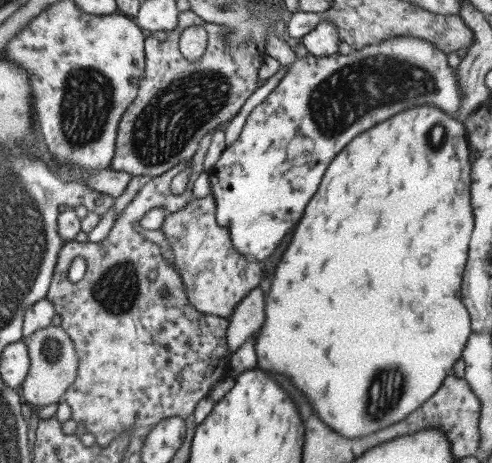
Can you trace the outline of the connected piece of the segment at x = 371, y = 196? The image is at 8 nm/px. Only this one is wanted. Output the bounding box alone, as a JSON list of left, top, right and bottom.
[254,104,474,437]

